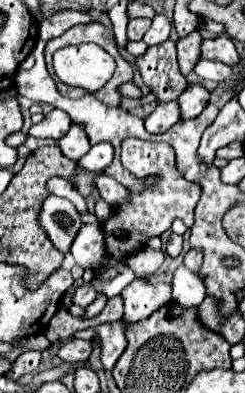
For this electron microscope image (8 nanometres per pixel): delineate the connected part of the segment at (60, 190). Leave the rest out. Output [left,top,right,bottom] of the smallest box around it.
[47,176,87,212]

